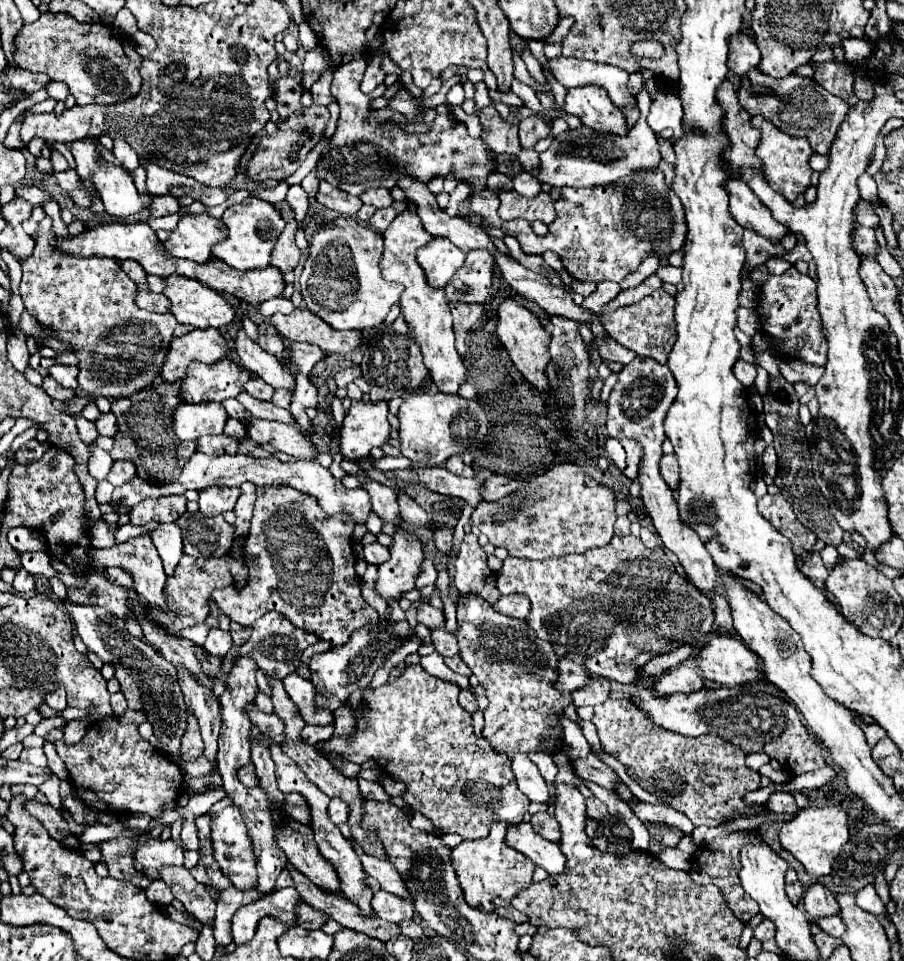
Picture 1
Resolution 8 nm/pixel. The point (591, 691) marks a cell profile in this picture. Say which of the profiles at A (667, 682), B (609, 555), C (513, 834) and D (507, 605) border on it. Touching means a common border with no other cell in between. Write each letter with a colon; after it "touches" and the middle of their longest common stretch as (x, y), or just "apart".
A: apart
B: touches (600, 675)
C: apart
D: apart

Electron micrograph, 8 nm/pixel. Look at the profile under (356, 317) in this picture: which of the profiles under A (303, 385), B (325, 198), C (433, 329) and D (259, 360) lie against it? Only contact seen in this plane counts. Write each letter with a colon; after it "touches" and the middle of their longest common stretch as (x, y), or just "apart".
A: apart
B: touches (347, 217)
C: touches (383, 275)
D: apart

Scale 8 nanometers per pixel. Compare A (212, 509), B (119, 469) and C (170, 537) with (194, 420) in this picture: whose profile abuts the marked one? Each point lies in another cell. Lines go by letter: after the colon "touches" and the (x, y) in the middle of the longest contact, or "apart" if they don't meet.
A: apart
B: apart
C: apart

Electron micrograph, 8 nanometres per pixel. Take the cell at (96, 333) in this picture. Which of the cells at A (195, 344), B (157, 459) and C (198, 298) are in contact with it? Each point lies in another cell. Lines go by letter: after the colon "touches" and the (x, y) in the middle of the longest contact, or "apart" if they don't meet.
A: touches (162, 359)
B: touches (136, 392)
C: touches (174, 316)

